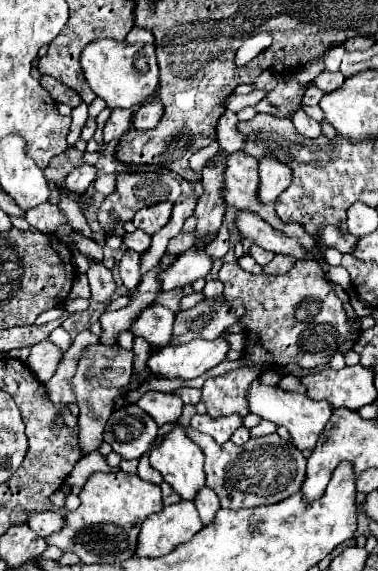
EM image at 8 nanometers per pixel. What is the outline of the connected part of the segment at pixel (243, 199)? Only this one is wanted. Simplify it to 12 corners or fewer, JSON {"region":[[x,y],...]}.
{"region":[[227,159],[225,199],[281,231],[273,205],[259,203],[257,159]]}

